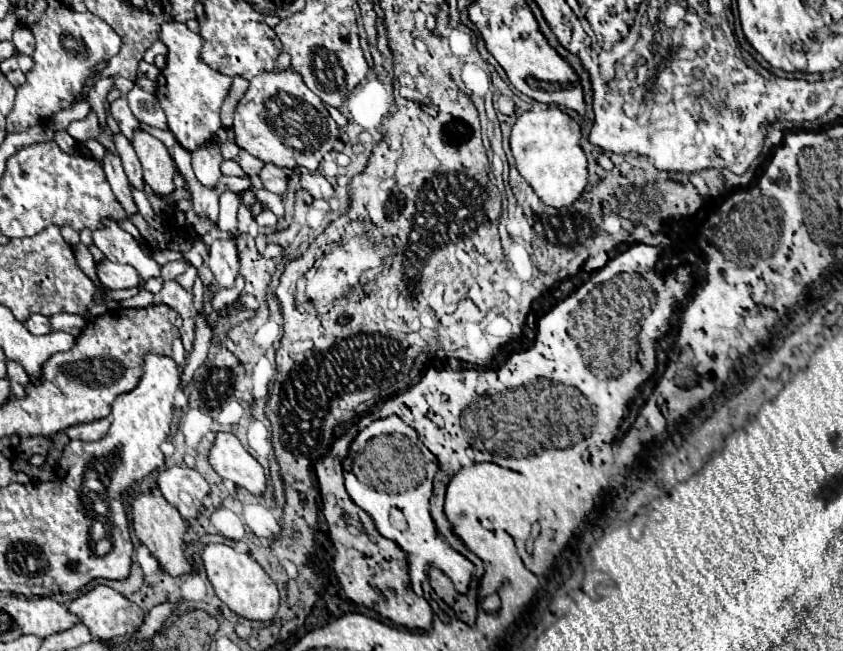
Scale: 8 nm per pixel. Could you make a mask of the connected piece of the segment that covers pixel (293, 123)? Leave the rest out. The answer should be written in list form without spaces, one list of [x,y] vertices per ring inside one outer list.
[[[273,70],[271,74],[259,74],[249,82],[249,90],[235,110],[233,134],[239,148],[263,162],[285,168],[305,166],[315,172],[323,154],[333,150],[333,144],[339,140],[339,126],[327,114],[319,96],[303,84],[299,74],[291,70]]]

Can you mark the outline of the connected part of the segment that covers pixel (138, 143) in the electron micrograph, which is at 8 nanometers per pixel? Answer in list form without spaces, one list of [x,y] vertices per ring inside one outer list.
[[[135,130],[131,144],[141,160],[143,178],[151,186],[151,190],[159,194],[169,194],[173,190],[175,174],[175,162],[169,148],[143,130]]]

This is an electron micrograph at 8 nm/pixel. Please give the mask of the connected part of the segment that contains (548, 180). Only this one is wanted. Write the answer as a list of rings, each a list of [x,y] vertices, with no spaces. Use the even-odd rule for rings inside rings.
[[[559,108],[523,112],[511,130],[509,144],[515,168],[547,206],[571,206],[587,184],[587,158],[579,148],[579,136],[579,124]]]

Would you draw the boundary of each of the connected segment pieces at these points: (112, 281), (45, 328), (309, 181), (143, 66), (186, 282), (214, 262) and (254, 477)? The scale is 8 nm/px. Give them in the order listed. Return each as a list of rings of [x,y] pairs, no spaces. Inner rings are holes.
[[[101,260],[97,264],[97,276],[107,288],[133,288],[139,284],[139,276],[133,266],[111,260]]]
[[[31,314],[23,324],[31,334],[49,334],[51,332],[49,318],[41,316],[41,314]]]
[[[311,172],[301,174],[299,186],[307,194],[311,194],[313,198],[323,198],[323,200],[331,200],[333,198],[333,188],[321,174],[311,174]]]
[[[145,60],[139,62],[138,72],[139,78],[147,78],[147,80],[155,80],[159,76],[159,68],[153,64],[147,64]]]
[[[189,268],[189,270],[185,270],[183,274],[179,274],[175,280],[177,280],[177,284],[181,284],[185,290],[191,290],[195,278],[197,278],[197,270],[195,270],[195,268]]]
[[[215,240],[209,248],[209,268],[215,276],[215,280],[225,286],[233,288],[237,272],[239,272],[239,258],[237,258],[237,248],[233,240]]]
[[[217,432],[215,442],[209,450],[209,464],[225,478],[259,496],[265,490],[265,472],[261,464],[241,446],[235,434]]]

